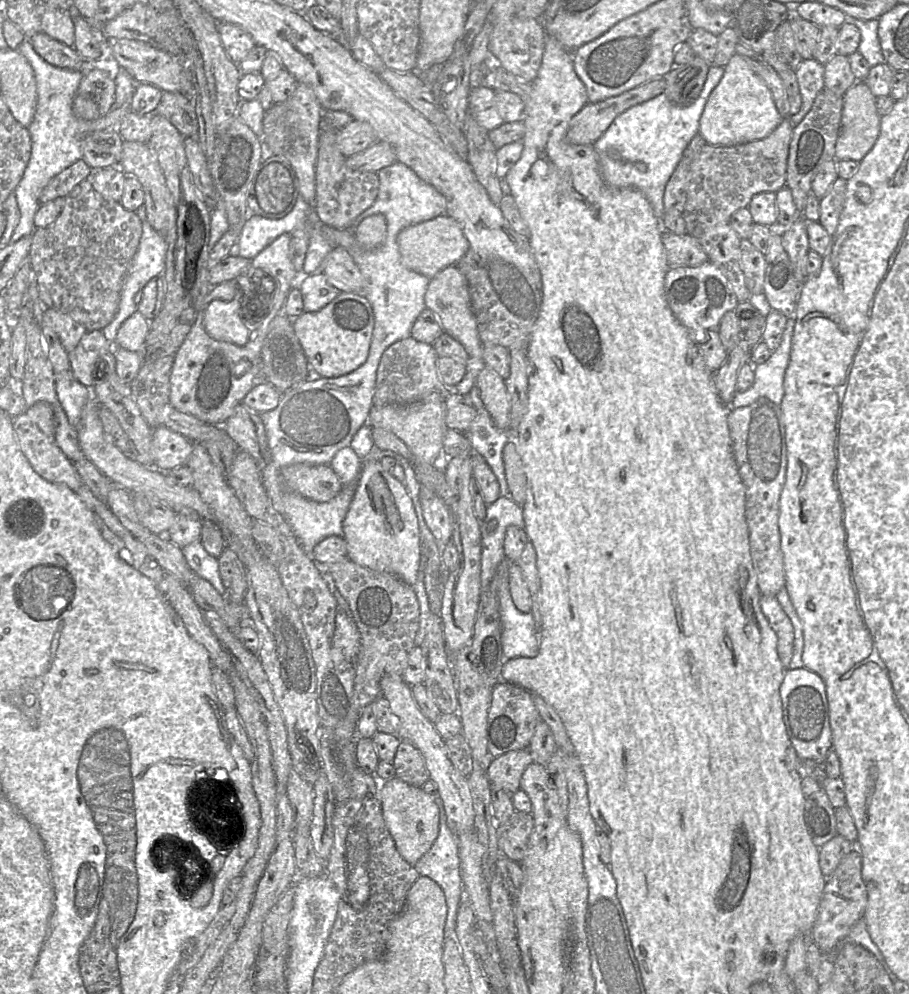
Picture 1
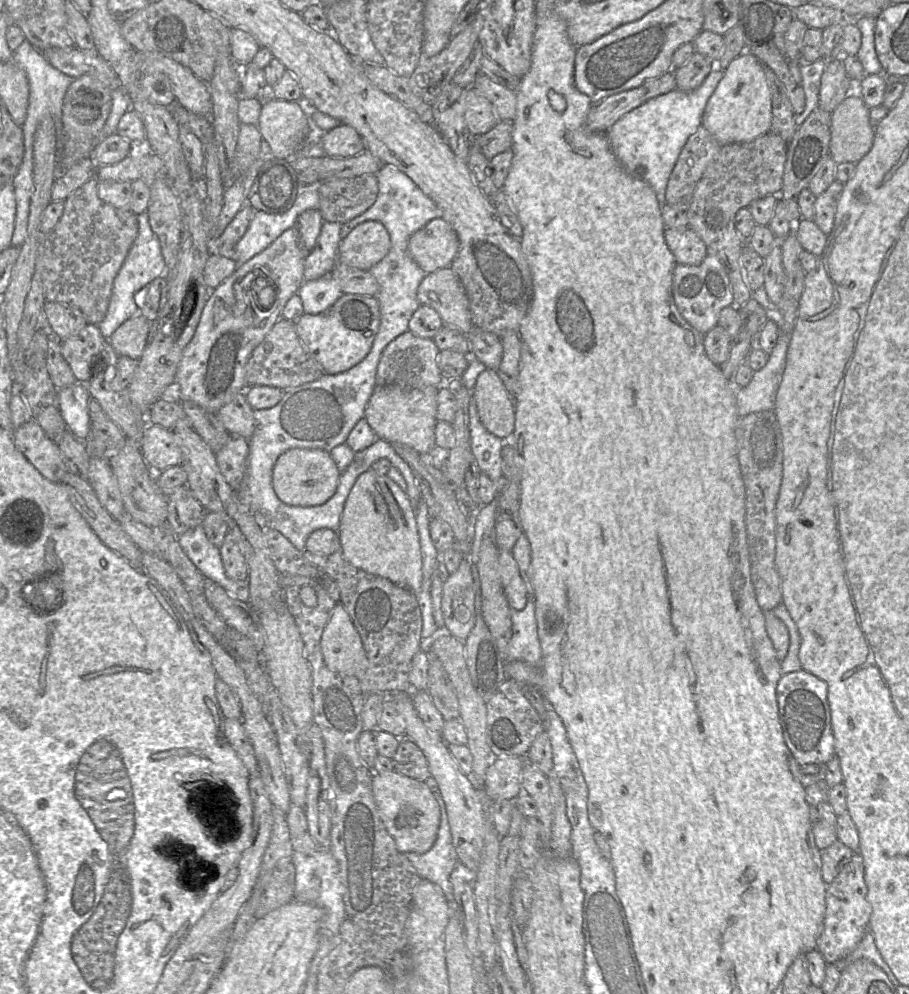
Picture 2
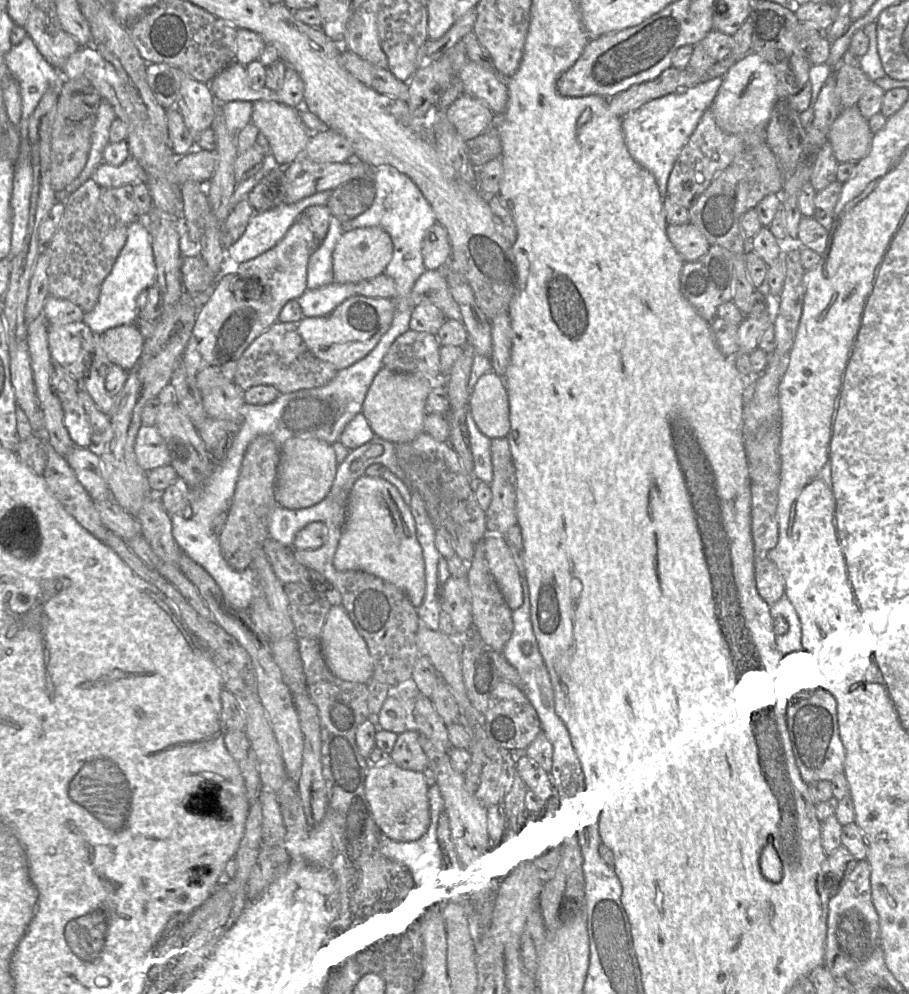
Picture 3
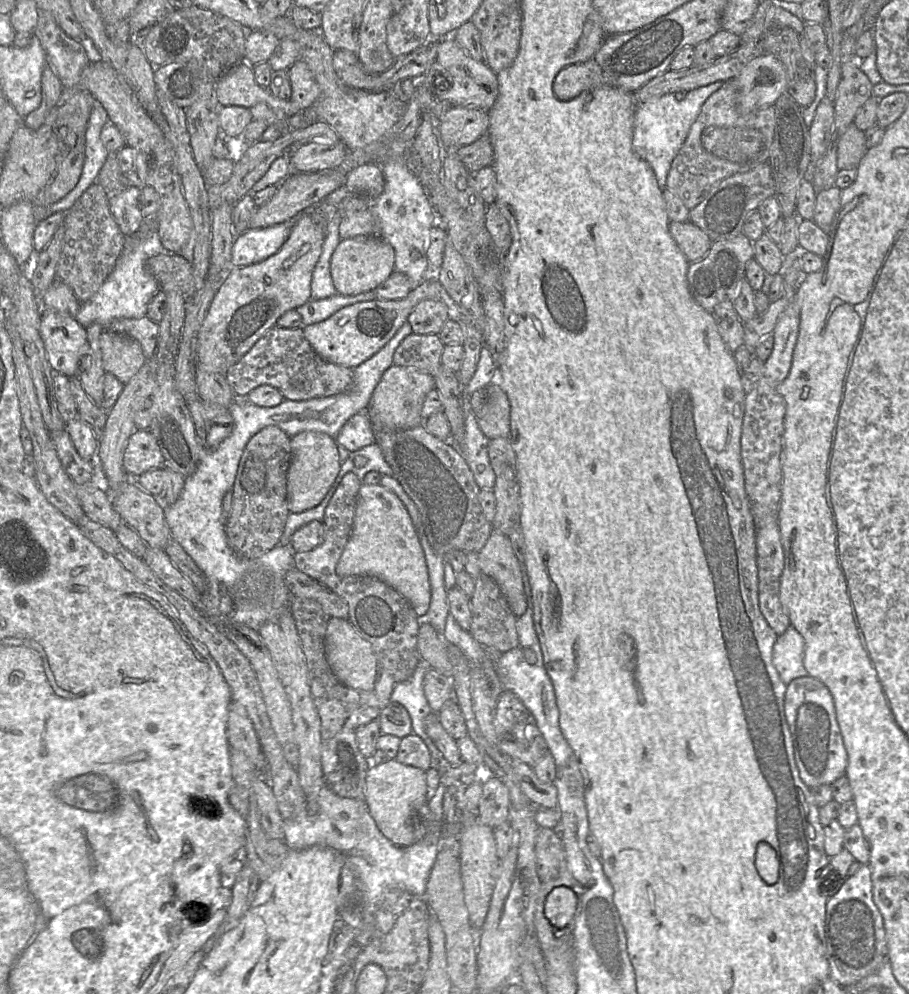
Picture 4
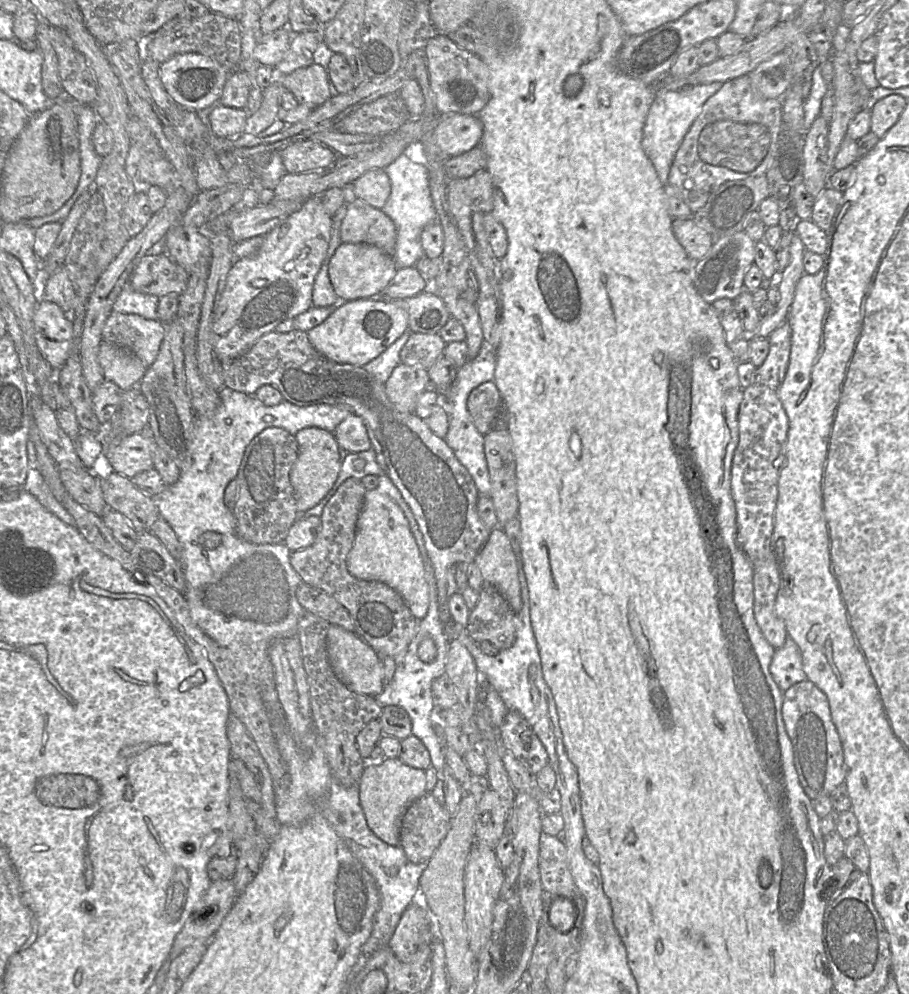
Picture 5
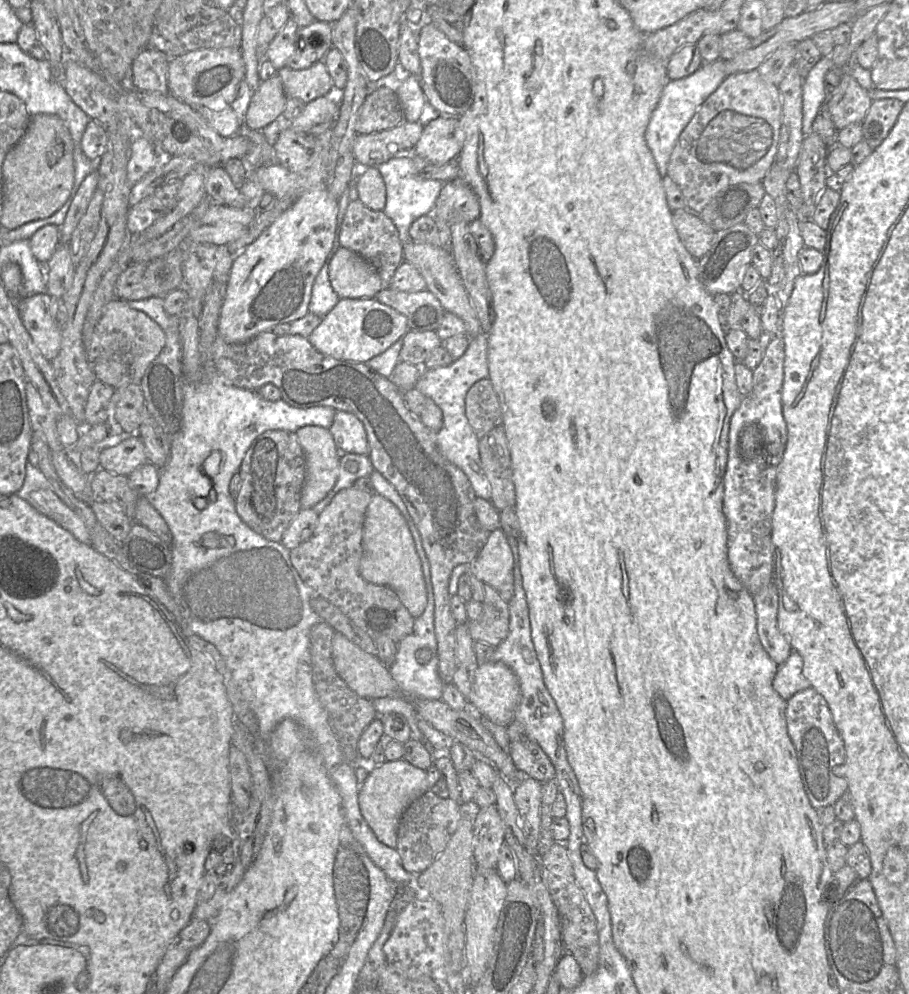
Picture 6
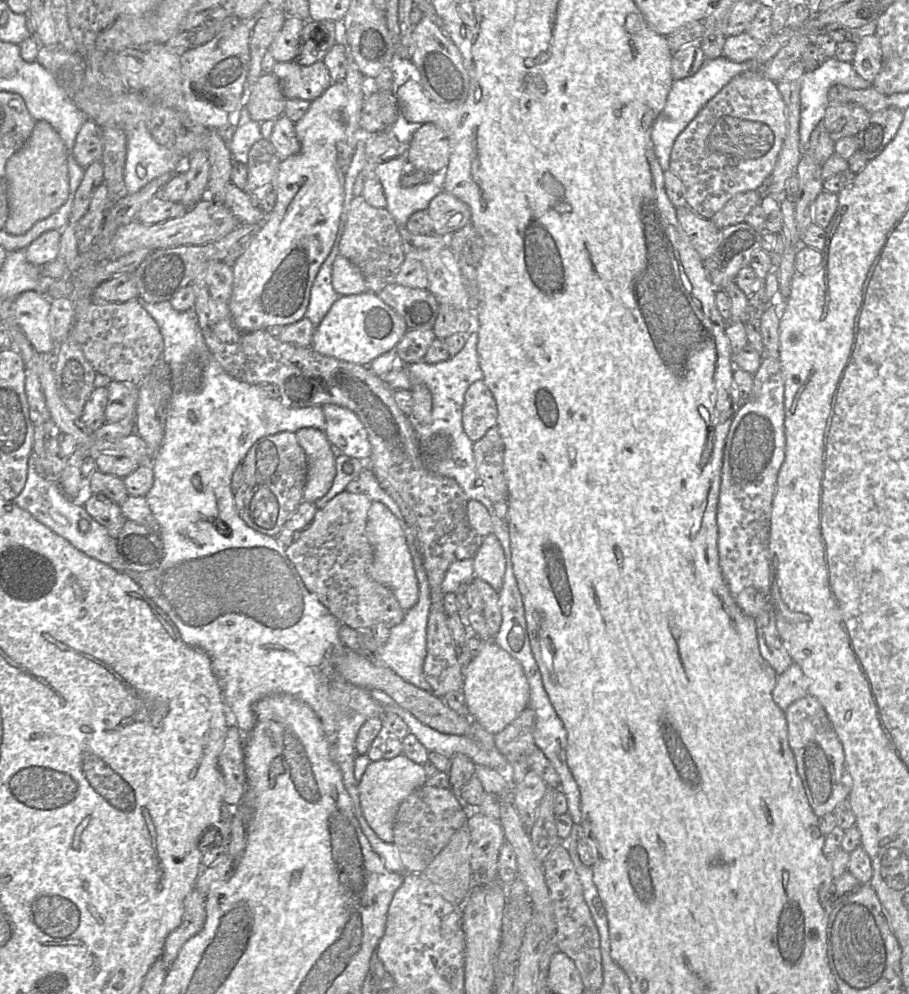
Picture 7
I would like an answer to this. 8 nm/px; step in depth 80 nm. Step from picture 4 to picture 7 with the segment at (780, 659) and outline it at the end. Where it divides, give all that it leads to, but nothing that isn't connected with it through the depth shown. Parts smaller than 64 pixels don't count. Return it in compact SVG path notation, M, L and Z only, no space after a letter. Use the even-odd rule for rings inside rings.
M796 663L778 675L772 696L777 706L784 712L787 708L808 694L807 678Z

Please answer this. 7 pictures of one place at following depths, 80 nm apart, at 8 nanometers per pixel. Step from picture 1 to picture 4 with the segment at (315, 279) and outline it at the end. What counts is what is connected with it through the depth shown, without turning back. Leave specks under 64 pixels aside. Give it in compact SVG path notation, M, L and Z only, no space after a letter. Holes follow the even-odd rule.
M374 290L356 295L341 295L336 293L323 299L310 299L296 308L301 316L302 326L318 323L330 317L344 306L359 302L376 299Z

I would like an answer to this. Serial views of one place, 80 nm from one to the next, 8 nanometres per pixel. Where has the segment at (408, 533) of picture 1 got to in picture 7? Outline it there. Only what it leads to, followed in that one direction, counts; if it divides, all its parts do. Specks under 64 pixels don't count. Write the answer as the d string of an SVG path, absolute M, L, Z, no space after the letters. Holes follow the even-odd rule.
M379 501L371 502L367 515L366 535L373 549L373 559L368 569L369 576L388 587L404 611L411 609L419 598L419 585L412 555L399 520Z

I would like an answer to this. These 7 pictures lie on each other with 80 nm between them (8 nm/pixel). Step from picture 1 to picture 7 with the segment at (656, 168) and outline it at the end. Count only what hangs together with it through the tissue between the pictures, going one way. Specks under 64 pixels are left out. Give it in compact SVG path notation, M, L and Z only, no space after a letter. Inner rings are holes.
M721 54L716 58L705 58L702 66L695 74L682 79L673 80L666 99L666 104L655 119L650 135L656 157L663 171L669 170L670 155L675 139L694 119L704 105L732 78L743 72L755 71L757 69L759 69L759 67L751 60L734 62L724 54Z

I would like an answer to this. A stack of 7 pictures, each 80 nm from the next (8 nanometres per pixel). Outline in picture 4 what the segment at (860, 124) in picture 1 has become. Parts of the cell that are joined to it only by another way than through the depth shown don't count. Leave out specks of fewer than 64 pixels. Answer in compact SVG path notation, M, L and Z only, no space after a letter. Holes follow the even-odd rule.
M852 122L838 139L837 168L857 167L867 150L865 133Z

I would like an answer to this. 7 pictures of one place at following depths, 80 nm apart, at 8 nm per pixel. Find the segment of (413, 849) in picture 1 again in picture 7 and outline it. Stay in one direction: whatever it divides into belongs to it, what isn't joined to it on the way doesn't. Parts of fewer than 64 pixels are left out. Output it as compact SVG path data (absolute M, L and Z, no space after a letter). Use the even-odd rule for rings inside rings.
M404 754L368 765L359 783L360 802L367 823L381 840L393 843L393 827L400 804L412 792L425 785L427 779L423 766L411 761Z

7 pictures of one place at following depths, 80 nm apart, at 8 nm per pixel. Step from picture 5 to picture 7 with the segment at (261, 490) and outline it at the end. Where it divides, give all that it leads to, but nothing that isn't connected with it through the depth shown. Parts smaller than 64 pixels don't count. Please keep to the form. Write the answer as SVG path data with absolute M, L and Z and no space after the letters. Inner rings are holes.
M283 431L259 438L242 461L243 482L234 491L235 507L252 529L276 537L303 501L307 457L294 432Z

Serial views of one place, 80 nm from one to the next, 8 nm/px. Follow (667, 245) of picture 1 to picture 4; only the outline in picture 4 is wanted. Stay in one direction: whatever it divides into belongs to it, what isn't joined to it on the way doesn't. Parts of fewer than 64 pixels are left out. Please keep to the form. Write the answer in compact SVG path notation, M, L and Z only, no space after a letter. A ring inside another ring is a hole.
M670 221L669 231L689 263L703 259L713 243L707 234L691 221Z

